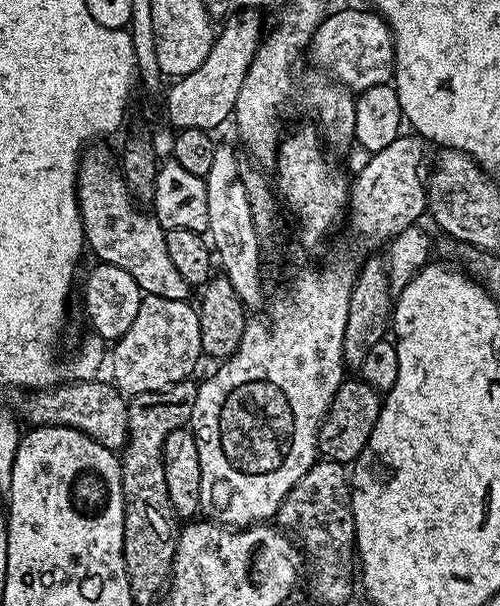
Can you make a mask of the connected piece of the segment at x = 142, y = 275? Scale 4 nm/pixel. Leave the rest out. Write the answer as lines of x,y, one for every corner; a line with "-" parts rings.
91,145
84,150
79,161
79,177
75,185
75,196
79,199
79,216
83,222
83,237
89,251
100,263
117,265
125,269
133,281
142,289
144,295
187,299
192,284
177,273
173,260
169,258
167,232
155,220
154,214
148,213
135,203
131,192
126,187
117,155
107,147

